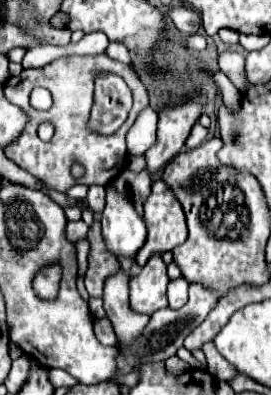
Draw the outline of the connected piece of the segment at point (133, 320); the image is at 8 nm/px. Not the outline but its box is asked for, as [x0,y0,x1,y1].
[103,269,149,345]

